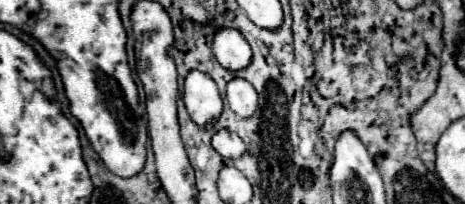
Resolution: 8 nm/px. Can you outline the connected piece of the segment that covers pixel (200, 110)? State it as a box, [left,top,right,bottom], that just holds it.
[184,70,222,128]

